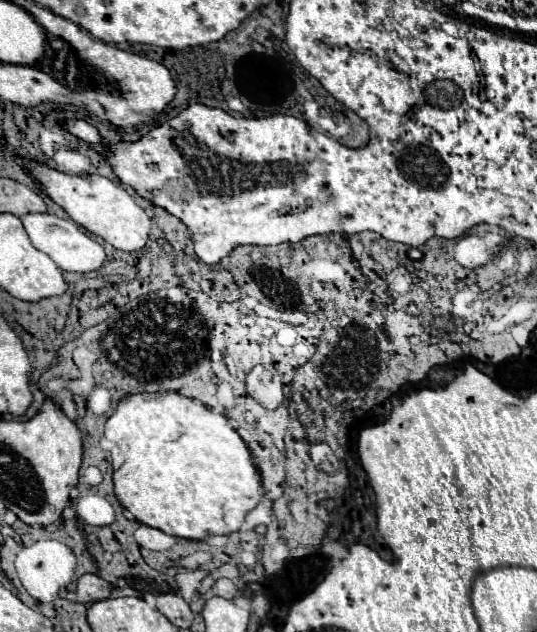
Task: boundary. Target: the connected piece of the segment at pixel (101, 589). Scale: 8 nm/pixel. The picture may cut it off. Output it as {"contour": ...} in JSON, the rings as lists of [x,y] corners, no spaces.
{"contour":[[[85,573],[79,577],[77,581],[77,591],[75,591],[75,599],[81,603],[93,603],[93,601],[101,601],[107,599],[111,595],[111,583],[105,581],[103,577],[95,575],[95,573]]]}

